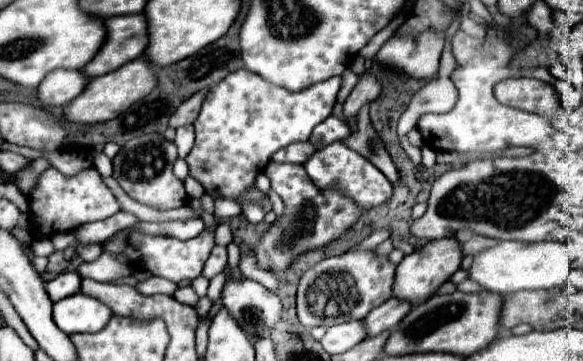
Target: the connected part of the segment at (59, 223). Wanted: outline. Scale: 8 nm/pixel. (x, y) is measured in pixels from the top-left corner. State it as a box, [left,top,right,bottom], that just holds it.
[30,168,120,238]

